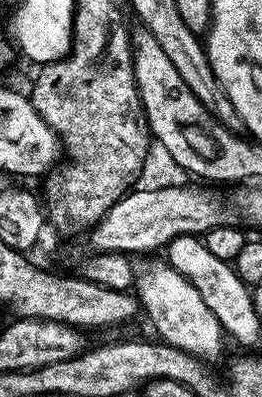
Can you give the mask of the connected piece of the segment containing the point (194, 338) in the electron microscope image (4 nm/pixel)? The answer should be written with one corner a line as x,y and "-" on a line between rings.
162,263
153,265
137,280
137,299
145,311
145,316
147,312
148,318
159,330
157,336
162,343
177,346
208,362
214,361
214,356
223,352
223,328
217,322
213,310
205,306
205,298
201,298
198,287
176,268
171,267
170,263

